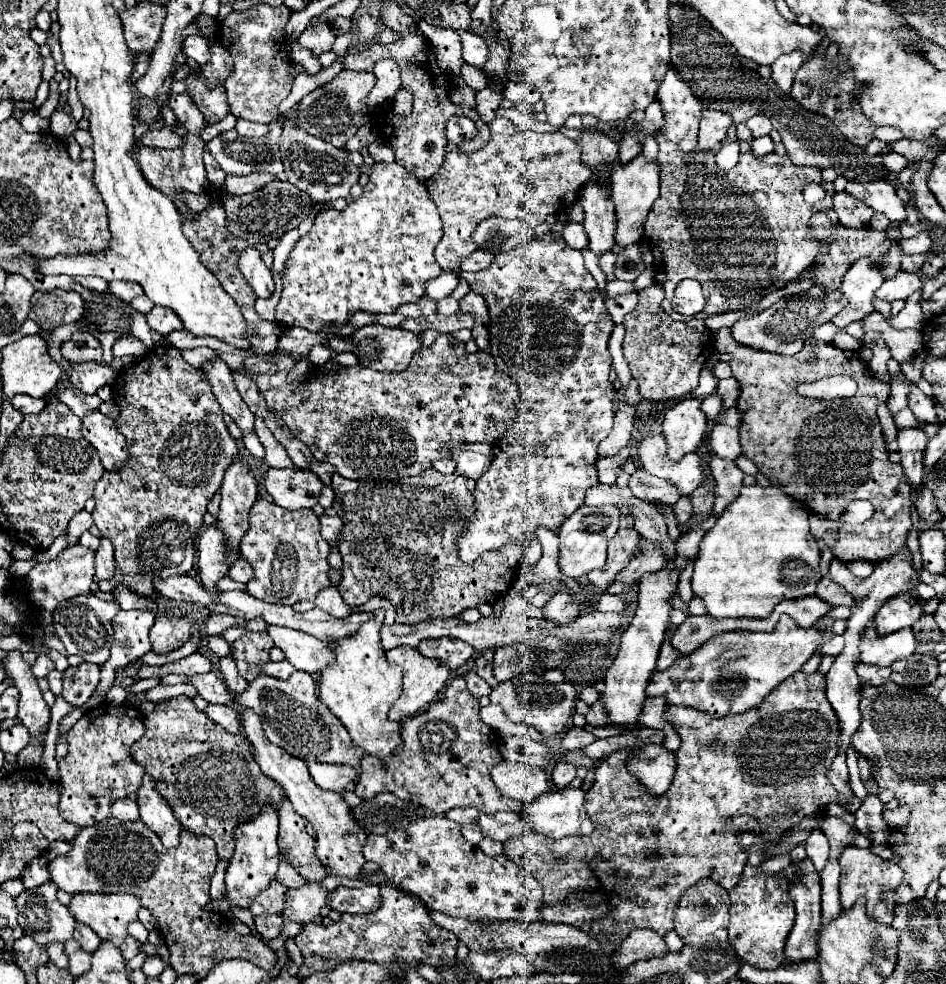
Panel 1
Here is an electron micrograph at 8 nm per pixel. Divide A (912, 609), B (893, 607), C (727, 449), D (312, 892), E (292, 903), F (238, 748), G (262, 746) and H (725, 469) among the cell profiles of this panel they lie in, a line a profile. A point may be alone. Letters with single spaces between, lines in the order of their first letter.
A B
C
D E
F
G
H

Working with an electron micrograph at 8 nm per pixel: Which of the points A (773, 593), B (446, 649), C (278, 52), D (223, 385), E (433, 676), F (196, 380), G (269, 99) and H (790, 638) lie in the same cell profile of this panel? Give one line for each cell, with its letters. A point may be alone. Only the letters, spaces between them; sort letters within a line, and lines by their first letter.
A
B
C G
D
E
F
H

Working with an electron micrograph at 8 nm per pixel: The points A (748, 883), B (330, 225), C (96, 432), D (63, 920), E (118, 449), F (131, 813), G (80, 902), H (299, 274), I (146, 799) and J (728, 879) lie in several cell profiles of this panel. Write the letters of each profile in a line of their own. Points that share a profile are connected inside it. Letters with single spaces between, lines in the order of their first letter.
A
B H
C E
D
F
G
I
J

